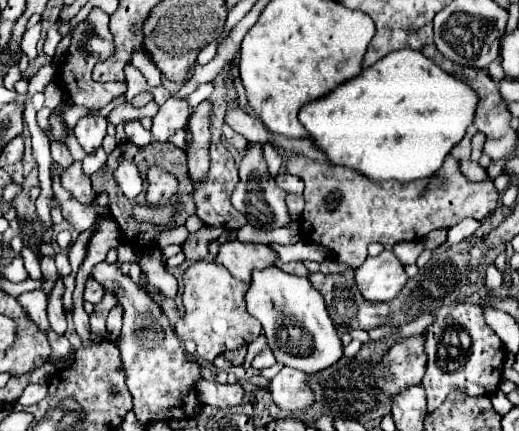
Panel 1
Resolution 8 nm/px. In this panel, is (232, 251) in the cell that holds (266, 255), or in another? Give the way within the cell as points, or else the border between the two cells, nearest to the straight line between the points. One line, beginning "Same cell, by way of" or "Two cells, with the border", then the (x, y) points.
Same cell, by way of (249, 256)

